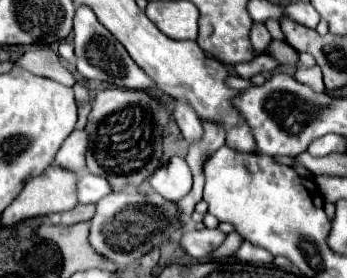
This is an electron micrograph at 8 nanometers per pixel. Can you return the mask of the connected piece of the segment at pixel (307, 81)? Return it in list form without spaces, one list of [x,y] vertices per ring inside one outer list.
[[[311,67],[311,69],[295,69],[295,79],[303,85],[309,85],[315,93],[323,93],[325,87],[323,87],[323,77],[321,77],[321,71],[319,67]]]

